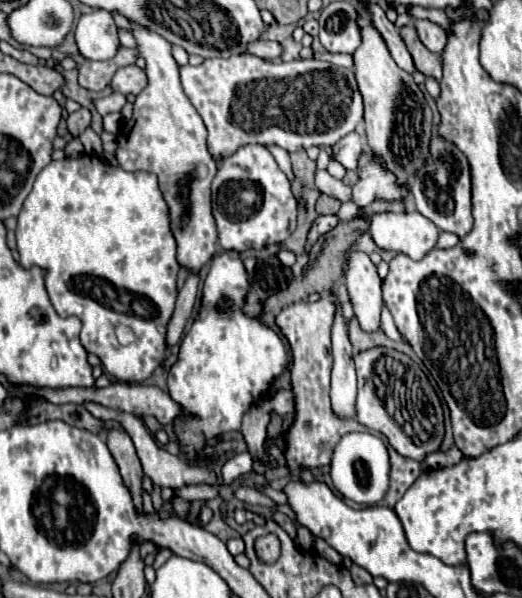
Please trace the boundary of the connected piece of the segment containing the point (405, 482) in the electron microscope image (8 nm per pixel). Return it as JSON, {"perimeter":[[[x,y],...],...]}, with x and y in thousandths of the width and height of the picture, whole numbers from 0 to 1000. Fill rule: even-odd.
{"perimeter":[[[745,749],[745,776],[749,776],[749,789],[745,789],[745,819],[738,826],[738,833],[726,839],[730,846],[753,849],[757,839],[776,826],[776,819],[807,796],[822,786],[822,779],[795,773],[795,769],[780,769],[776,763],[764,763],[753,749]]]}

